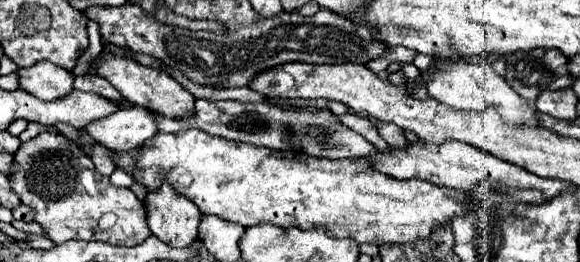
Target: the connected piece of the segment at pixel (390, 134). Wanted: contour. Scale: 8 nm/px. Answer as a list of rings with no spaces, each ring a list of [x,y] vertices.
[[[379,122],[379,124],[377,124],[377,130],[379,130],[379,136],[381,136],[389,146],[403,148],[403,144],[407,144],[407,138],[405,138],[403,130],[399,130],[395,124]]]

